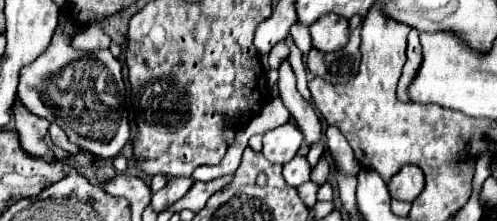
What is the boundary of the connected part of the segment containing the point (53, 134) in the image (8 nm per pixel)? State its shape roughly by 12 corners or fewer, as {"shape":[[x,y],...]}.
{"shape":[[54,122],[50,126],[52,142],[68,154],[80,154],[64,130]]}

